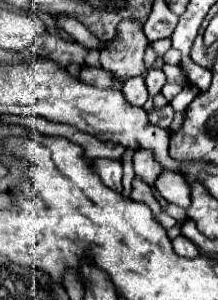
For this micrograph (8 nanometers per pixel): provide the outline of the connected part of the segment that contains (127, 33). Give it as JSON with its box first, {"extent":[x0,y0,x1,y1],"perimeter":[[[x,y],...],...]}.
{"extent":[101,22,149,84],"perimeter":[[[121,22],[117,38],[101,50],[101,66],[111,72],[115,80],[121,84],[131,76],[145,74],[147,68],[143,64],[143,52],[149,40],[143,34],[143,28],[137,22]]]}

